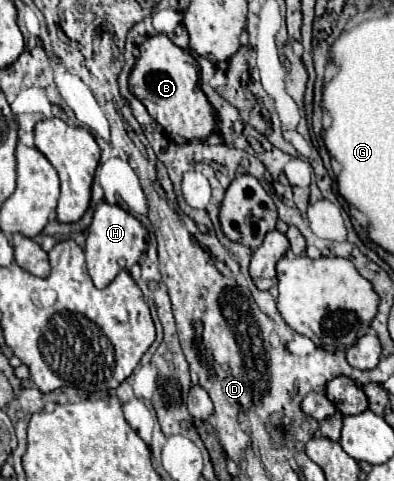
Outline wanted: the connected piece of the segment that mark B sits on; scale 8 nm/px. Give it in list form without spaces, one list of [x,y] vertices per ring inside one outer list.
[[[153,35],[139,45],[139,57],[129,75],[129,89],[167,133],[183,139],[207,139],[215,131],[215,115],[199,83],[199,65],[167,35]]]

